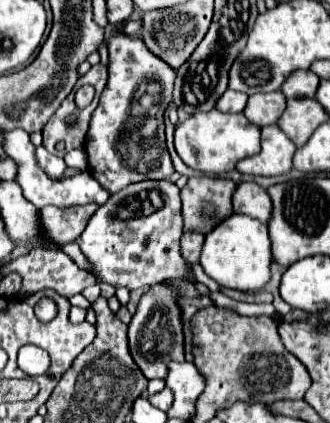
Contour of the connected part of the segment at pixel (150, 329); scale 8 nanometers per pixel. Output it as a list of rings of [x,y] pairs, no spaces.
[[[156,286],[142,296],[138,310],[128,326],[130,352],[134,362],[140,366],[146,378],[164,378],[170,360],[184,360],[184,336],[180,324],[180,308],[176,304],[176,294],[168,286]]]

